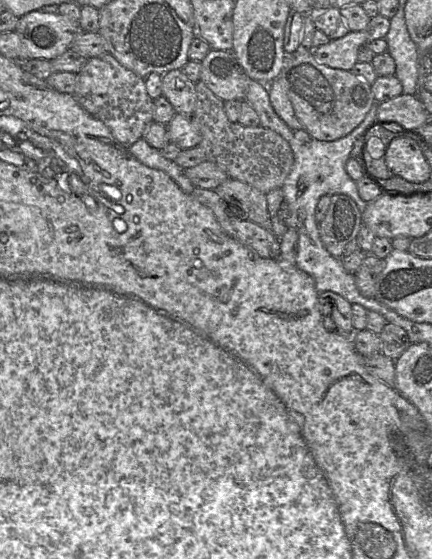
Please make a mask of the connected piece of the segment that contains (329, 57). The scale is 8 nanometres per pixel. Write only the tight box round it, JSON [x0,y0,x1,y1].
[312,31,368,71]

